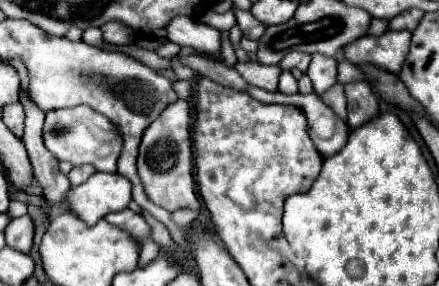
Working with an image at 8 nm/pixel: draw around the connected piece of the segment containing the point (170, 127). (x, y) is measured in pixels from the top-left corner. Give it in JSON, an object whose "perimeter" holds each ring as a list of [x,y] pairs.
{"perimeter":[[[178,99],[176,103],[168,105],[156,121],[144,131],[138,155],[138,175],[144,183],[144,191],[148,199],[166,211],[176,209],[192,209],[200,211],[200,195],[196,191],[194,181],[194,151],[192,151],[192,109],[188,101]]]}

